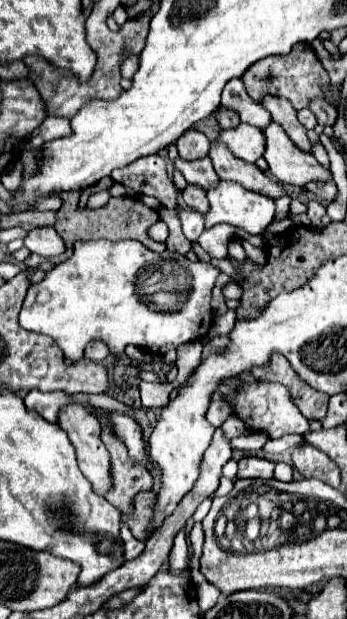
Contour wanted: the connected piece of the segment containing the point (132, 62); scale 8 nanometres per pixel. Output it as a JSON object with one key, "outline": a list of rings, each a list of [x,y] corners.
{"outline":[[[134,54],[134,56],[128,56],[128,58],[122,62],[120,67],[122,77],[132,79],[134,72],[136,72],[138,66],[140,66],[138,62],[140,62],[140,56],[136,56],[136,54]]]}

